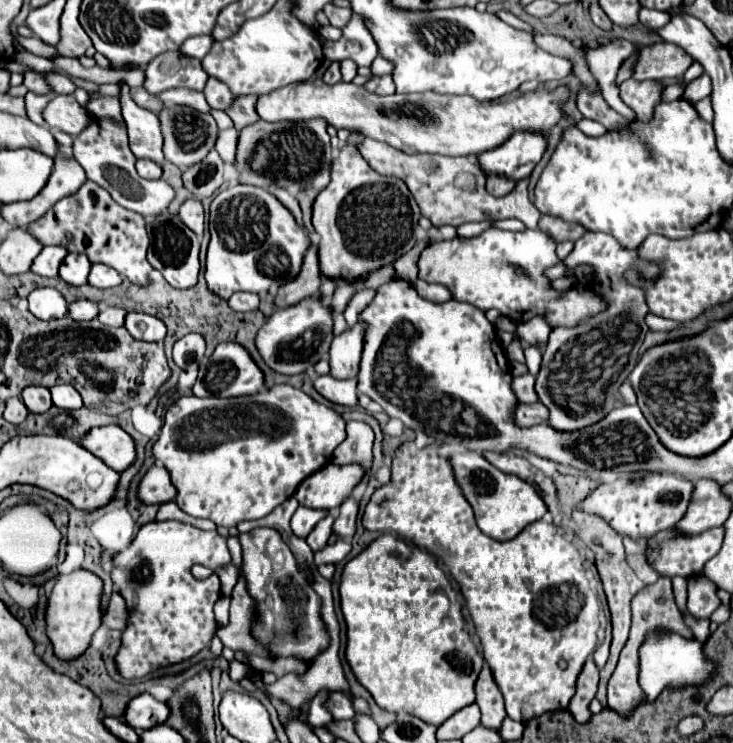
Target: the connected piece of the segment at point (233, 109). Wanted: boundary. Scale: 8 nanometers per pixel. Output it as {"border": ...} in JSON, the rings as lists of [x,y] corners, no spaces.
{"border":[[[250,94],[250,96],[234,96],[234,102],[230,104],[230,108],[226,108],[226,114],[232,118],[234,126],[238,130],[242,130],[246,124],[252,124],[254,120],[258,120],[258,114],[254,112],[258,96]]]}

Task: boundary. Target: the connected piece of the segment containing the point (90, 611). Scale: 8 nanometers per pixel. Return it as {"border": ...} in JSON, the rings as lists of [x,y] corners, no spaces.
{"border":[[[78,568],[70,574],[64,574],[60,576],[60,582],[56,582],[48,598],[46,630],[58,658],[70,660],[74,656],[80,656],[90,646],[92,634],[96,632],[102,620],[102,586],[104,586],[102,580],[86,568]]]}

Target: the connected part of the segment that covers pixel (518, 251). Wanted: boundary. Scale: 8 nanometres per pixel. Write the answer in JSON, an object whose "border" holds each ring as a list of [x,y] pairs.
{"border":[[[490,228],[474,238],[454,238],[426,246],[418,260],[418,276],[430,284],[442,284],[458,302],[468,302],[482,312],[496,308],[502,316],[514,322],[526,322],[534,316],[544,316],[550,328],[576,328],[598,312],[608,308],[604,296],[592,288],[556,290],[544,276],[544,270],[558,264],[556,244],[538,230],[508,232]]]}

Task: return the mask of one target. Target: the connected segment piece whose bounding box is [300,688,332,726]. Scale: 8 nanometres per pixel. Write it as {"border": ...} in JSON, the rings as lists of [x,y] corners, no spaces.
{"border":[[[322,688],[322,690],[314,696],[314,700],[312,700],[308,716],[306,716],[306,714],[300,714],[300,720],[302,720],[302,722],[308,722],[308,724],[312,724],[312,726],[324,726],[324,724],[331,722],[332,714],[330,714],[330,710],[326,708],[326,700],[328,700],[330,692],[332,692],[332,690]]]}

